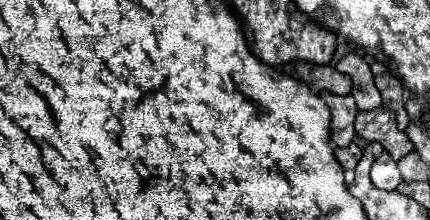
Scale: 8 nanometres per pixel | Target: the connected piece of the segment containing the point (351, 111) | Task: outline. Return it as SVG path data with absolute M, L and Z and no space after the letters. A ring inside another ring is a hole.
M321 92L319 94L325 104L331 110L331 140L339 146L339 148L347 148L353 138L355 138L355 128L353 128L353 120L357 114L357 106L353 96L337 96L331 92Z

